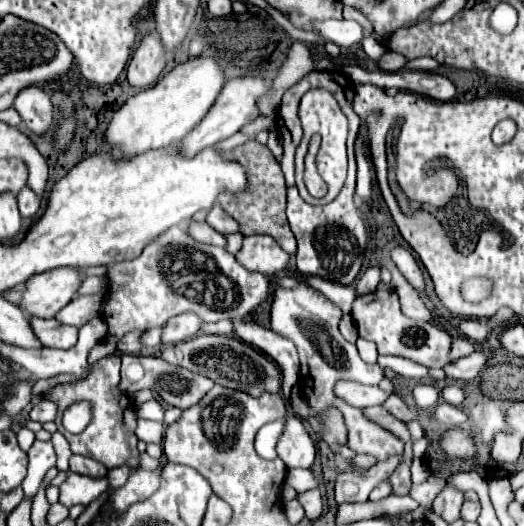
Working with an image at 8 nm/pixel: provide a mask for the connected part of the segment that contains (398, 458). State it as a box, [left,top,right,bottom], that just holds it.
[336,452,404,502]

